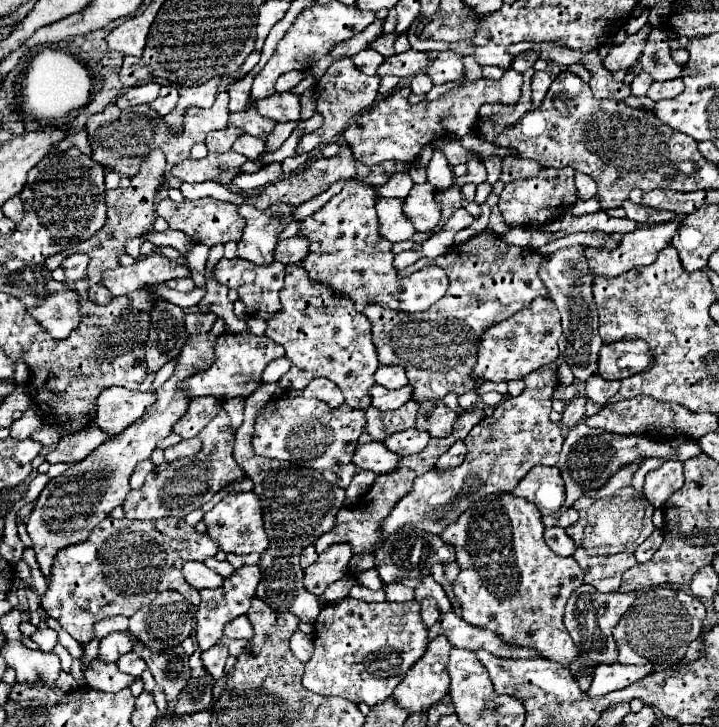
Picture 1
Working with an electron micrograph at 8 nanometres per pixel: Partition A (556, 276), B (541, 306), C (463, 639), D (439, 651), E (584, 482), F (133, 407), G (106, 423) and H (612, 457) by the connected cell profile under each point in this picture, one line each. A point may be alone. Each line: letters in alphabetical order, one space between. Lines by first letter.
A
B
C
D
E H
F G

